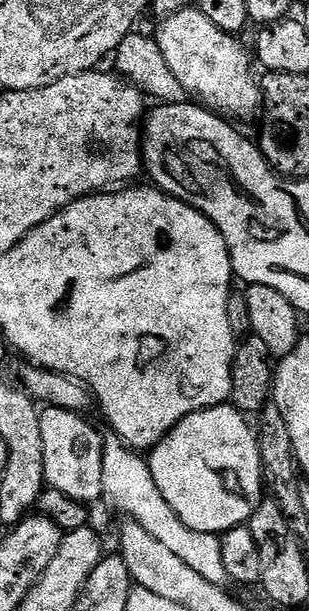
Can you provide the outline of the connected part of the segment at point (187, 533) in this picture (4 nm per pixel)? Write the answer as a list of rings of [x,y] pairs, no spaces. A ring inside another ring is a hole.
[[[109,432],[104,435],[103,441],[103,488],[104,497],[117,510],[126,510],[128,517],[138,522],[155,540],[167,544],[175,556],[184,558],[187,562],[202,564],[201,562],[220,563],[221,540],[216,534],[195,532],[179,520],[179,516],[163,500],[163,492],[159,492],[159,484],[155,484],[155,476],[151,476],[148,461],[138,451],[132,449],[119,435]]]

